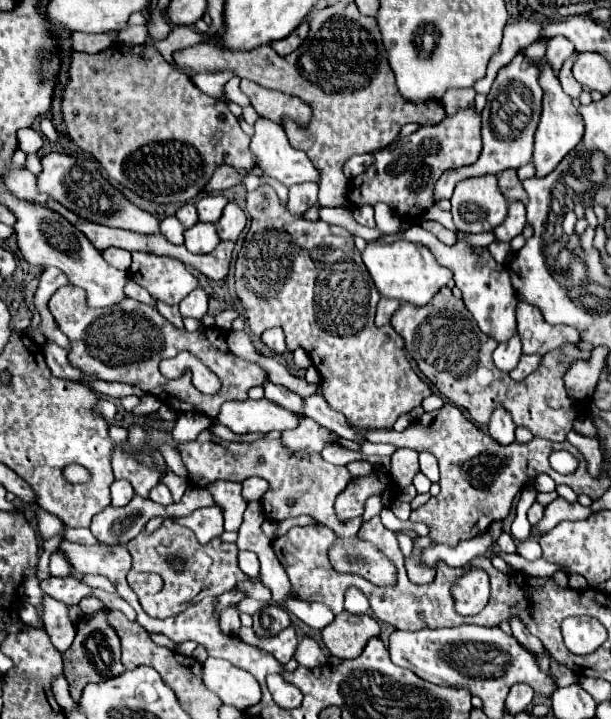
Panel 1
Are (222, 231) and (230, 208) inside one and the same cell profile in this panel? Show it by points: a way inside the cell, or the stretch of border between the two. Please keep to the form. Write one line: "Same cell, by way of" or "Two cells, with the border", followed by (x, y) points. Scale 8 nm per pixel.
Same cell, by way of (233, 223)

